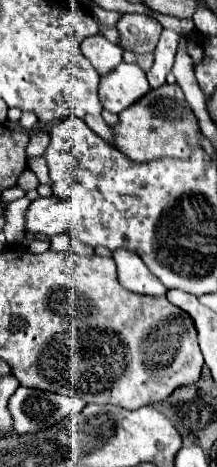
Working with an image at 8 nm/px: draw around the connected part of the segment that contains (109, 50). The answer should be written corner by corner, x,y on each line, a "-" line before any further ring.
102,35
88,37
82,41
82,55
92,63
98,75
106,75
116,69
118,63
122,63
122,49
118,49
116,43
110,43

